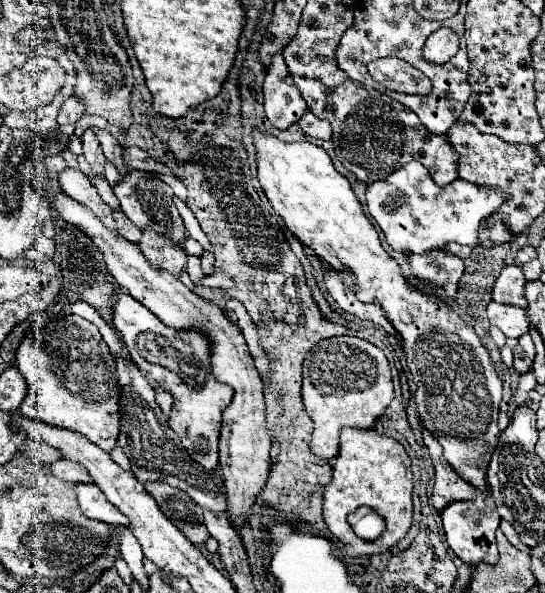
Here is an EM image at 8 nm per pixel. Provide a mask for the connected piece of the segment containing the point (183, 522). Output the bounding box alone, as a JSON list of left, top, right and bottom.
[145,481,211,545]

